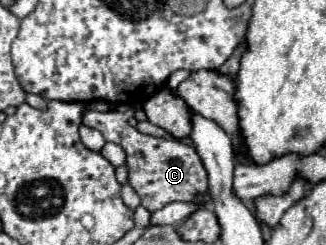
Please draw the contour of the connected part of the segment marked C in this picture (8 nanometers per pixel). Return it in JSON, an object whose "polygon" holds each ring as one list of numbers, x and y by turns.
{"polygon":[[141,104,132,106,132,110,124,113,120,111,107,111,107,113,85,111,83,125,101,131,107,141,113,141,125,149,127,169,129,169,129,185,141,197,141,205,149,211,157,211,173,201,193,201,193,195,197,195,197,191,209,191,207,171,193,147,183,145,181,141,175,141,175,139,159,139,159,137,143,135,135,127,129,125,129,119,134,117,139,108,142,108]]}

